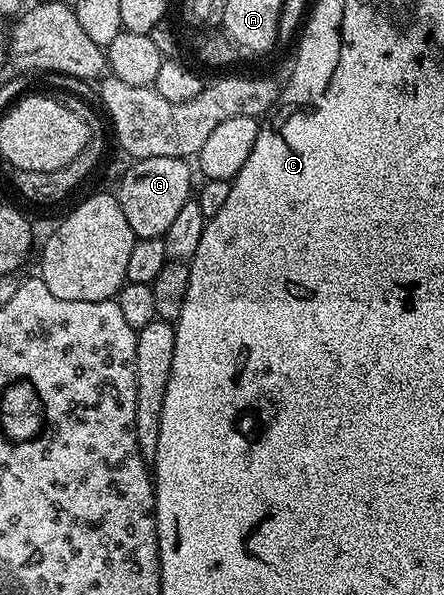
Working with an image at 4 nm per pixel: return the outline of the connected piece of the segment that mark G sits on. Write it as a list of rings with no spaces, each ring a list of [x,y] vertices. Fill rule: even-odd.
[[[141,157],[124,171],[117,196],[136,238],[162,237],[181,207],[192,200],[191,169],[187,165],[190,164],[181,157]]]

